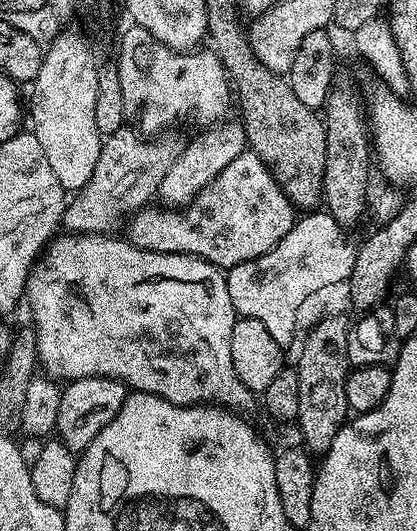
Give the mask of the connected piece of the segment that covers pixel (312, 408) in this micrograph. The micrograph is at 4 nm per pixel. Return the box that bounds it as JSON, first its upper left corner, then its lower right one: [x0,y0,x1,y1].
[294,317,350,455]

